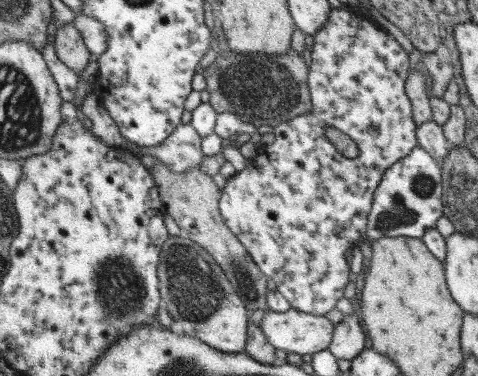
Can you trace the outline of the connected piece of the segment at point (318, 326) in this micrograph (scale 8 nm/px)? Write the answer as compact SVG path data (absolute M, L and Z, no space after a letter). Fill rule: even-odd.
M292 308L287 312L267 312L260 327L275 348L305 356L330 347L336 324L323 315Z

